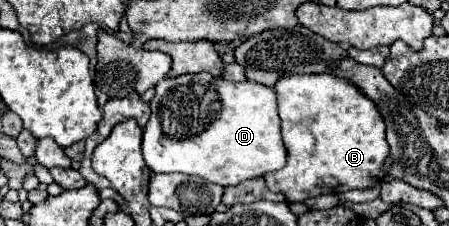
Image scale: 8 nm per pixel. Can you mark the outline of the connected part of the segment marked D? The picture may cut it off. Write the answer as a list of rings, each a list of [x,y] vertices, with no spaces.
[[[209,72],[165,78],[163,82],[159,82],[155,86],[155,96],[151,100],[151,118],[149,118],[149,122],[143,130],[143,158],[145,158],[147,166],[151,168],[151,172],[181,172],[181,174],[191,174],[191,176],[205,178],[205,180],[209,180],[213,184],[219,184],[219,186],[235,186],[243,180],[257,178],[257,176],[263,176],[267,172],[273,172],[273,170],[279,170],[279,168],[285,166],[287,154],[285,154],[285,146],[283,146],[283,140],[281,140],[279,126],[281,126],[281,120],[279,120],[279,114],[277,114],[277,96],[275,96],[273,88],[259,86],[257,82],[249,82],[249,80],[229,82],[229,80],[223,80],[219,76],[211,76]]]

